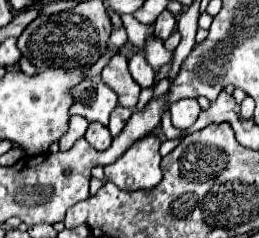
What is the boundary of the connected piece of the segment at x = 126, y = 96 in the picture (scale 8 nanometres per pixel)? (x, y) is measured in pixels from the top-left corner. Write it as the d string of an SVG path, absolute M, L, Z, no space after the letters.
M117 54L111 58L111 62L103 68L101 78L111 90L117 92L121 106L135 108L135 104L139 100L141 86L131 78L129 68L127 68L127 58L123 54Z

